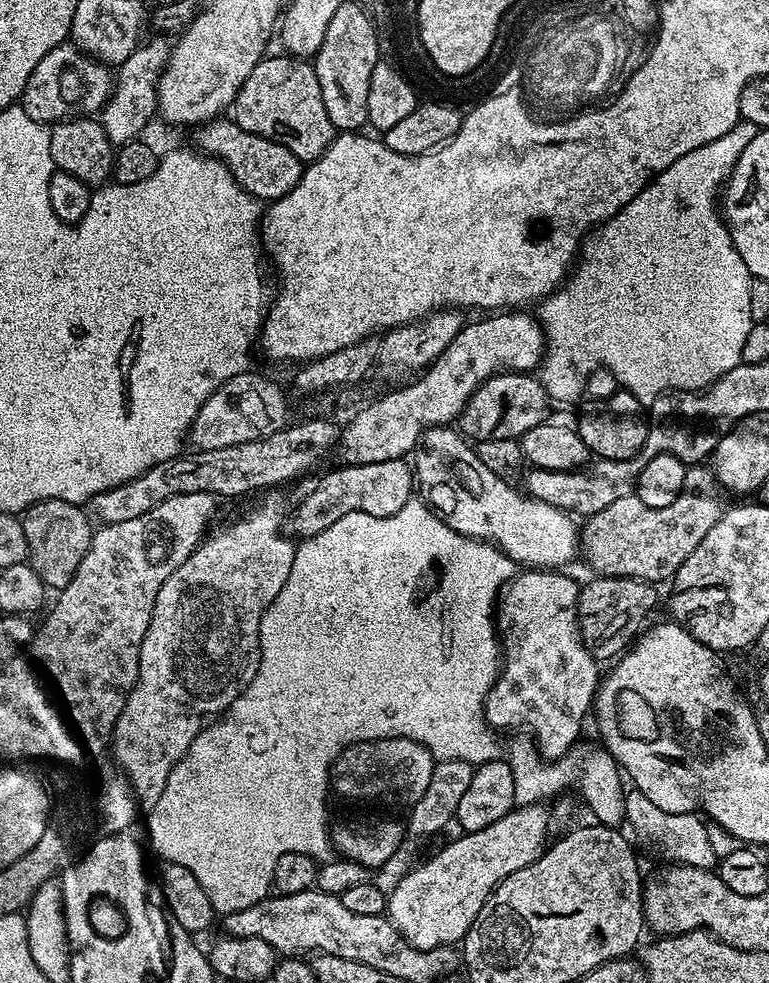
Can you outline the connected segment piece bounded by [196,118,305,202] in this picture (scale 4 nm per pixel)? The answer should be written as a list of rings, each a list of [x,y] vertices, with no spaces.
[[[217,118],[197,129],[197,144],[207,155],[219,158],[227,165],[235,180],[262,202],[285,197],[301,181],[304,162],[286,146],[266,139],[256,132],[242,131],[233,119]]]

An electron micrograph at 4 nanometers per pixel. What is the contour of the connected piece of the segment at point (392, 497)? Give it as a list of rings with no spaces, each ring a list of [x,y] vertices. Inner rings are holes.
[[[388,459],[386,462],[339,465],[326,473],[305,496],[297,510],[291,513],[290,530],[299,539],[316,537],[346,514],[364,512],[388,517],[400,511],[413,499],[416,490],[415,471],[405,459]]]

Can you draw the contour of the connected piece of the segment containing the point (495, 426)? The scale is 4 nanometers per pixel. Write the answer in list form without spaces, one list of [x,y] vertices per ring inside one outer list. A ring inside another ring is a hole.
[[[505,370],[497,372],[466,402],[458,421],[458,428],[465,437],[477,440],[493,440],[494,438],[506,438],[507,440],[519,440],[534,426],[545,423],[549,419],[548,404],[550,397],[547,389],[540,383],[535,375],[523,372]]]

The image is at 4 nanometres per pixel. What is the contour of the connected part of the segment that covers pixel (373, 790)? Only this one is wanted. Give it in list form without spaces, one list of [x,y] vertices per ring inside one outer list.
[[[382,738],[351,744],[336,759],[334,792],[344,800],[381,800],[396,808],[411,809],[426,794],[438,761],[426,746],[410,738]]]

